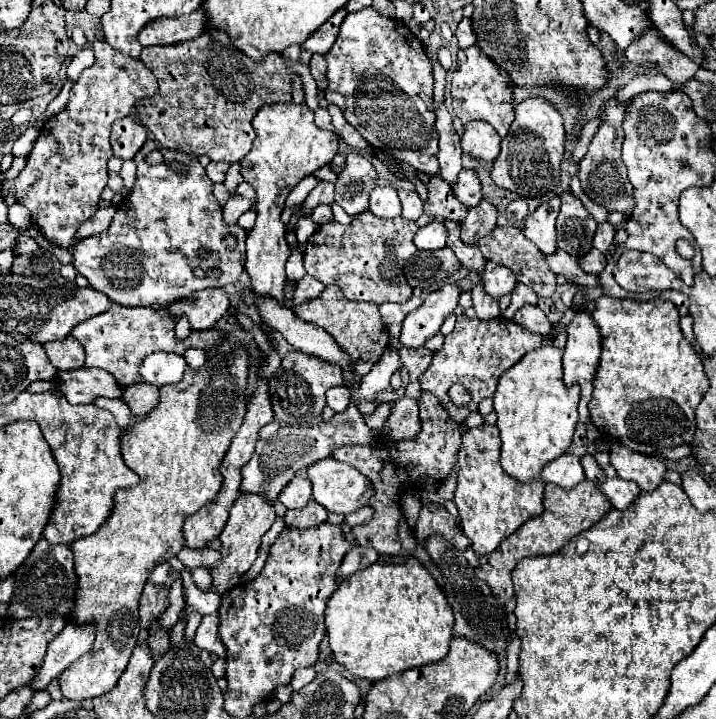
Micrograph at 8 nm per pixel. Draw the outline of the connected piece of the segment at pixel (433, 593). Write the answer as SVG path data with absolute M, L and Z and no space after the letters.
M404 557L398 565L388 565L378 559L374 565L346 577L328 597L324 617L334 659L354 677L364 677L372 683L444 659L448 655L454 629L454 613L446 595L416 557Z

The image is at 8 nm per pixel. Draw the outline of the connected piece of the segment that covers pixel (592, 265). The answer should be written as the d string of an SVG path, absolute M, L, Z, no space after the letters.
M592 249L588 255L580 257L580 267L586 271L586 273L602 273L602 269L606 267L606 257L604 253L600 253L598 249Z

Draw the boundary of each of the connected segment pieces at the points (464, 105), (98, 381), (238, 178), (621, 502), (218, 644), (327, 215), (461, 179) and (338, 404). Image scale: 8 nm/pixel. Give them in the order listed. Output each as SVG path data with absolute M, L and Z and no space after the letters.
M476 45L460 49L456 57L456 69L450 79L452 109L456 117L466 125L470 121L490 123L500 137L508 135L508 129L514 121L514 89L506 71L502 71L488 55L484 55Z
M78 369L58 373L58 385L54 393L62 393L70 403L94 403L98 397L120 399L122 385L110 377L104 369Z
M234 163L234 165L228 169L226 179L224 179L224 185L226 185L230 197L236 197L236 187L238 187L242 181L244 181L244 179L242 179L242 175L240 175L240 165Z
M620 477L598 483L598 491L604 493L604 497L610 501L614 509L626 509L634 501L634 497L640 495L638 485L634 485L632 481L622 481Z
M216 613L214 615L204 615L204 619L202 619L202 623L196 631L194 643L200 649L206 649L206 651L214 653L216 657L226 657L226 647L218 637L218 615Z
M320 205L320 207L316 207L314 213L312 213L312 221L314 221L316 225L322 225L322 223L326 223L326 221L334 221L332 207L330 207L330 205Z
M462 169L458 175L458 181L452 185L452 193L468 209L476 207L482 199L482 187L480 187L478 175L472 169Z
M342 385L342 387L330 389L326 393L326 397L328 397L328 407L332 407L336 413L342 413L350 405L352 395L350 395L350 389L346 385Z

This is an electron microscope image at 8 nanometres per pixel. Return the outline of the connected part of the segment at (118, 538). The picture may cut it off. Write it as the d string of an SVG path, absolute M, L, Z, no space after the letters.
M226 322L224 336L226 348L223 352L227 354L241 344L247 347L249 353L255 358L249 370L248 353L244 349L238 349L230 357L224 357L222 353L218 353L200 371L186 367L184 381L180 381L178 385L162 387L160 401L154 407L154 411L142 421L136 419L132 433L124 433L122 437L122 459L134 473L140 475L140 483L130 489L118 489L118 493L114 493L114 509L110 517L104 521L102 529L98 529L98 533L92 533L88 537L80 537L70 545L74 553L74 567L78 571L78 595L74 599L74 611L70 613L70 617L74 623L82 625L86 615L86 621L96 627L96 639L94 639L92 651L80 657L78 661L70 663L64 669L64 673L58 677L60 691L66 699L100 697L118 683L134 651L134 645L138 641L138 633L140 633L138 603L140 603L142 589L148 581L148 573L160 563L174 557L184 547L182 525L186 517L194 515L202 505L210 503L222 485L222 475L218 467L232 443L234 433L238 431L238 425L244 419L246 396L250 399L256 389L258 369L261 365L259 348L249 331L241 330L238 325Z

